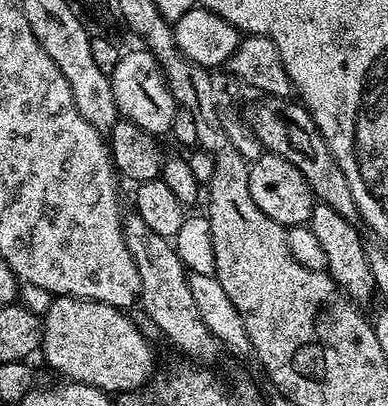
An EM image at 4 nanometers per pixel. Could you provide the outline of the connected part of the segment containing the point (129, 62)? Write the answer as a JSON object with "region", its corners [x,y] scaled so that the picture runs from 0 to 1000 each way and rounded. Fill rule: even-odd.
{"region":[[[353,121],[307,131],[299,167],[281,185],[299,266],[322,298],[351,305],[374,330],[436,333],[461,254],[451,251],[407,150],[376,121]]]}

